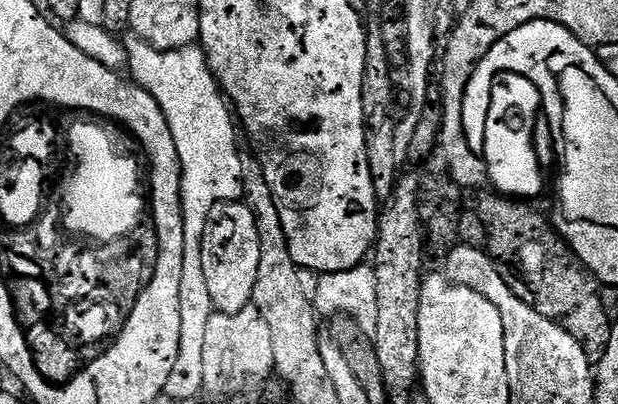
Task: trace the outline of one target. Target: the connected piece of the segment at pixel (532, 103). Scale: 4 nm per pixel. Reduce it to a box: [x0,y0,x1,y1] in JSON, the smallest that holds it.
[481,74,574,247]

